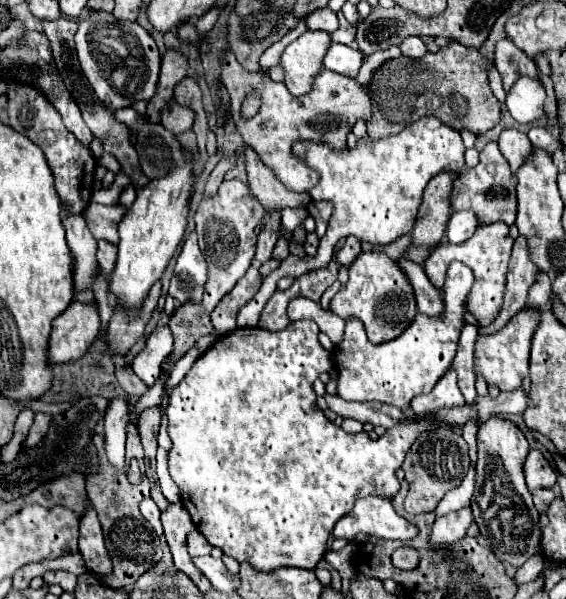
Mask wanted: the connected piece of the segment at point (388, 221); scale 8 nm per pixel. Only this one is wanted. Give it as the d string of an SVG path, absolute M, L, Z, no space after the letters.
M419 118L413 122L413 126L407 126L389 138L359 138L355 148L345 146L337 150L323 142L301 140L293 144L293 154L319 174L319 182L309 196L317 202L331 202L333 214L329 218L327 232L319 242L317 256L287 256L277 270L263 279L261 288L252 300L240 309L237 314L238 328L258 325L266 303L277 289L279 278L299 278L309 270L325 268L333 256L333 246L341 238L357 236L359 240L371 244L391 244L399 236L411 232L427 182L441 172L459 174L465 166L465 146L461 134L437 118Z

